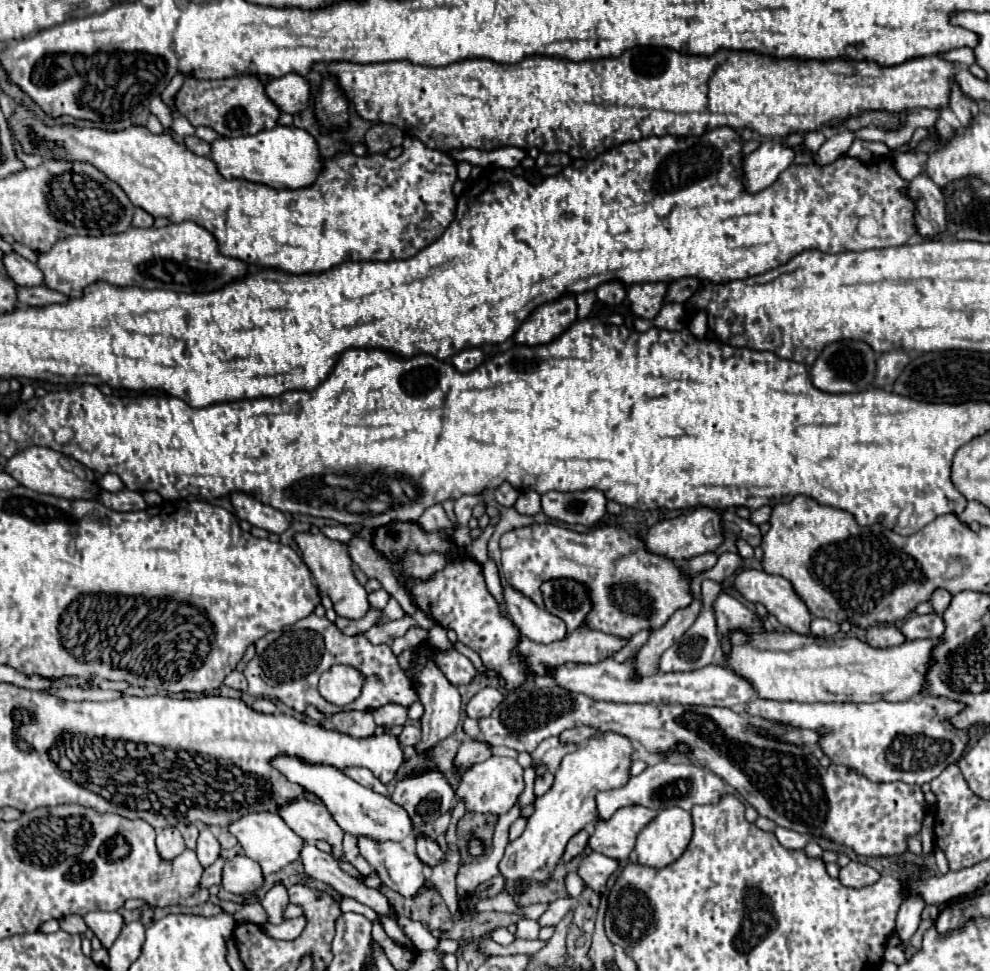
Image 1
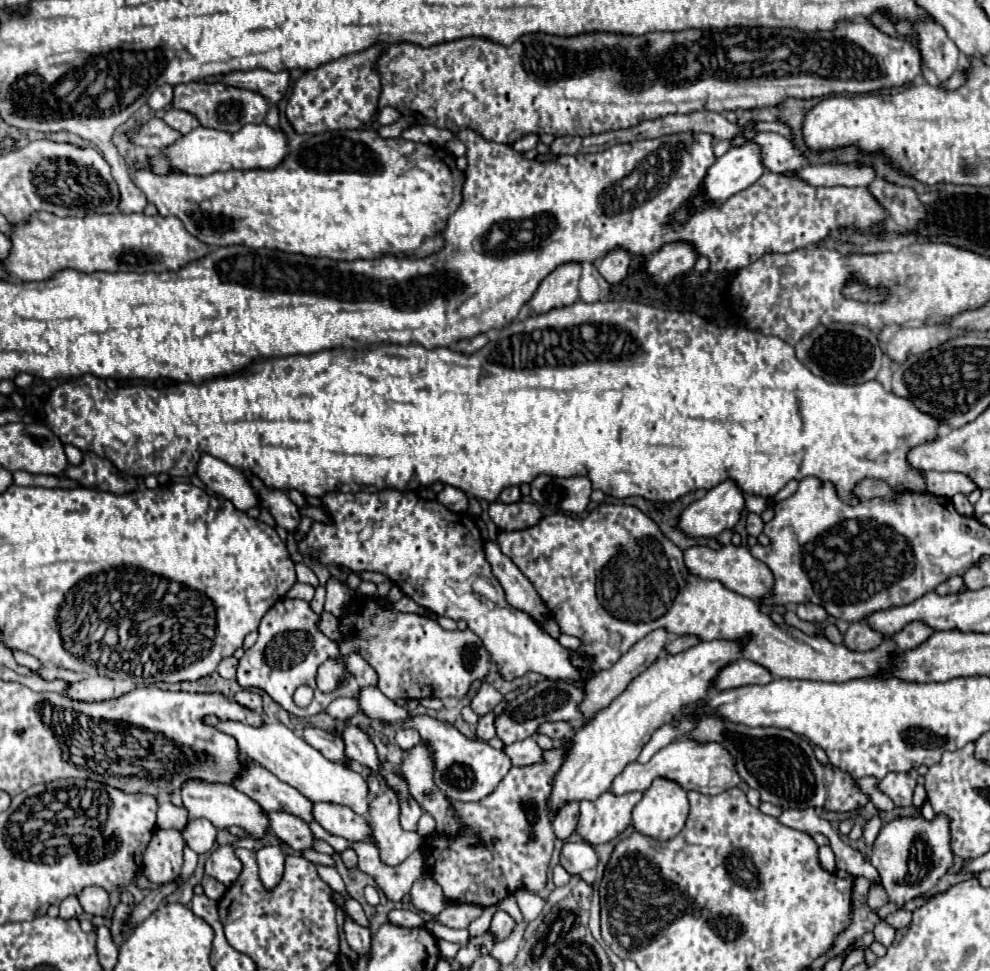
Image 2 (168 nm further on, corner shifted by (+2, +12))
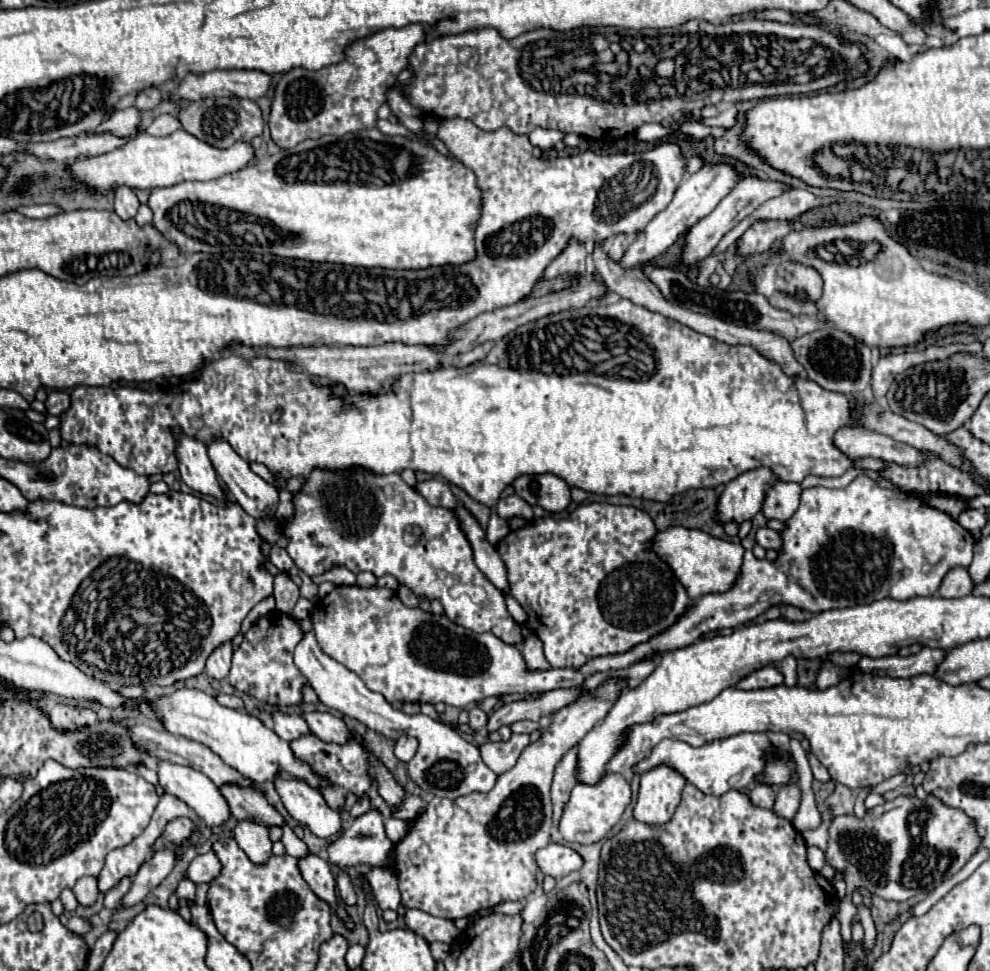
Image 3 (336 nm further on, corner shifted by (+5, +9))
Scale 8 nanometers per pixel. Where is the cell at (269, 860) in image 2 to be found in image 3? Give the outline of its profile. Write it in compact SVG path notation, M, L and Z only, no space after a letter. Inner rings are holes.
M245 820L235 826L235 840L241 846L241 850L249 856L255 864L265 864L273 852L271 852L271 840L269 840L269 828L261 826L259 822Z

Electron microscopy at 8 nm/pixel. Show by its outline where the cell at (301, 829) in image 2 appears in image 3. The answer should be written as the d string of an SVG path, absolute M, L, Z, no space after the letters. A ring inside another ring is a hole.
M229 784L229 786L221 786L219 788L221 794L225 794L225 800L229 802L231 814L237 820L255 820L267 828L279 826L283 828L287 824L287 820L271 806L267 804L265 796L253 788L243 788L237 784Z

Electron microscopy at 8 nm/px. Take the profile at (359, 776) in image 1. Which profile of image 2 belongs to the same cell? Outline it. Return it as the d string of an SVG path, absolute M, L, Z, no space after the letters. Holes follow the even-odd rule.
M306 727L302 731L302 739L334 763L342 763L342 759L346 757L344 755L344 743L334 733L328 733L328 731L318 729L318 727Z

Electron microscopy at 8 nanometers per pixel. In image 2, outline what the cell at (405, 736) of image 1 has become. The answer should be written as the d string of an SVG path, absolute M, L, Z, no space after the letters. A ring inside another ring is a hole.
M401 727L396 728L395 735L396 744L404 751L413 748L420 743L420 735L414 729L402 729Z

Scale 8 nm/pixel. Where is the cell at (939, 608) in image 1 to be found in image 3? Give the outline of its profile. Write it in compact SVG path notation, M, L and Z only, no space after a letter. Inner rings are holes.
M951 570L943 582L941 582L941 588L939 588L939 596L943 598L959 598L959 596L965 596L965 594L971 594L971 588L973 588L973 582L967 574L967 570Z

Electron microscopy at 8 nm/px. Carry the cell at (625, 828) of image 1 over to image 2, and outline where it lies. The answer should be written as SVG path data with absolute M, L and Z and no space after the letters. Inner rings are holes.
M606 791L594 801L580 801L576 833L590 845L600 845L614 839L630 825L632 809L640 799L640 791L624 795L612 795L612 791Z

